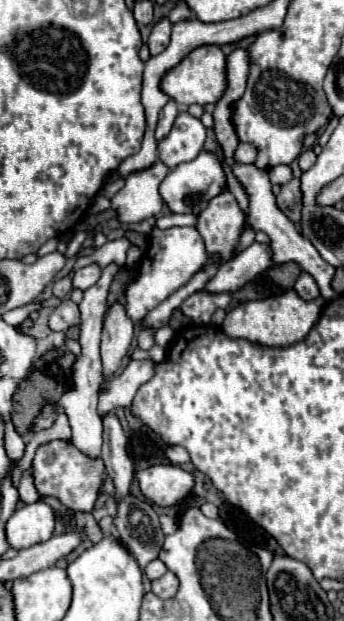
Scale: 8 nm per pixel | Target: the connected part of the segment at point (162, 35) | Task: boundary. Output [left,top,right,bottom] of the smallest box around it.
[147,19,171,55]

